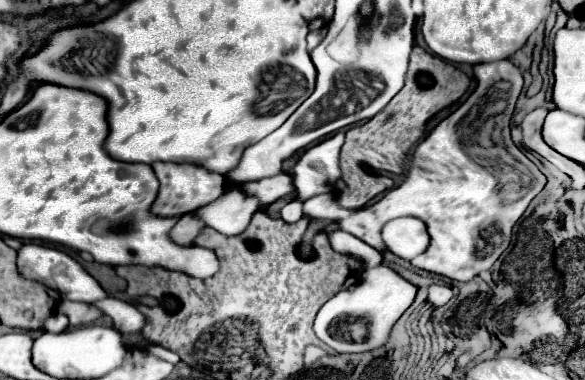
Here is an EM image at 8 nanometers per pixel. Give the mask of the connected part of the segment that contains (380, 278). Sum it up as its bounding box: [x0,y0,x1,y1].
[314,265,418,353]

